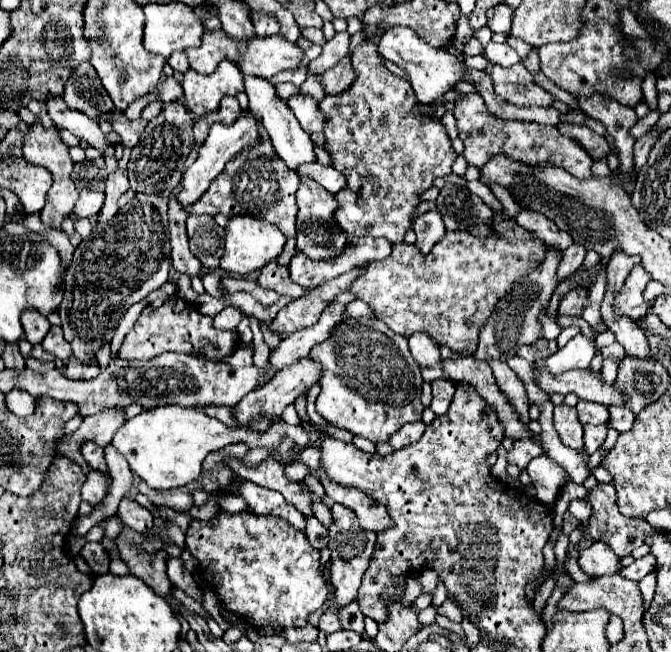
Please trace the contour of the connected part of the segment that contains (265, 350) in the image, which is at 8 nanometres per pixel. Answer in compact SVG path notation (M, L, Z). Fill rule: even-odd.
M249 315L250 327L253 333L252 342L255 345L255 351L253 354L253 363L260 370L267 370L267 362L271 350L264 342L262 332L260 332L259 320Z

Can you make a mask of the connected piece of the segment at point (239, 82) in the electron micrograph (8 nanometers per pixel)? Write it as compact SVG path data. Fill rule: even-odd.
M220 62L218 70L208 76L188 70L184 74L182 88L188 110L196 116L204 116L208 112L216 112L224 96L236 96L242 92L244 78L232 62Z

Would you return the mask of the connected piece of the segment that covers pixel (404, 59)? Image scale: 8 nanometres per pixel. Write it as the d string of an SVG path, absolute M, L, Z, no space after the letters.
M394 26L388 32L384 32L384 36L380 38L378 50L386 60L394 62L396 66L400 66L408 74L408 82L412 84L412 90L416 92L416 98L424 104L428 104L432 100L440 100L458 82L468 82L466 66L464 66L462 56L454 56L454 54L446 52L444 48L428 46L410 28Z

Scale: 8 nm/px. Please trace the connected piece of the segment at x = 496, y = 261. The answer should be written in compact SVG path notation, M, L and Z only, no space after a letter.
M502 214L494 216L494 236L476 238L468 232L446 232L446 236L432 248L430 254L420 254L416 246L406 242L394 244L392 254L384 260L370 262L366 274L362 274L350 290L364 300L390 330L409 338L415 332L428 334L436 344L448 346L454 352L474 352L478 344L478 332L492 314L498 298L510 290L510 286L536 268L546 252L546 244L536 240L528 230L520 228L514 220L504 220Z

